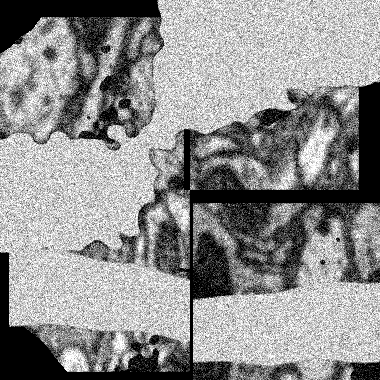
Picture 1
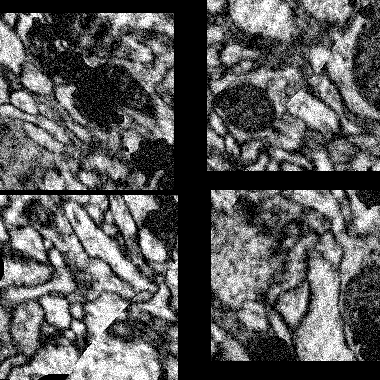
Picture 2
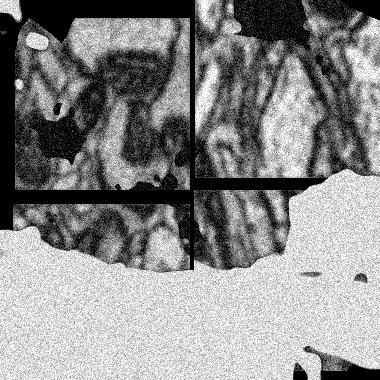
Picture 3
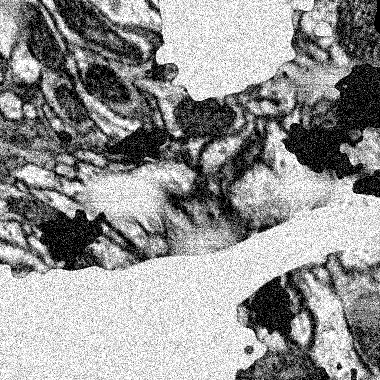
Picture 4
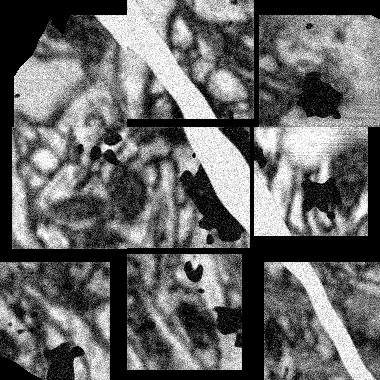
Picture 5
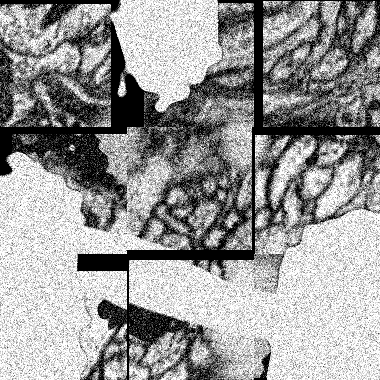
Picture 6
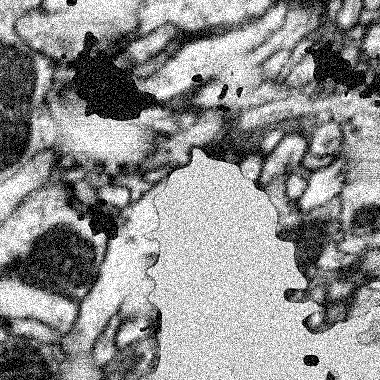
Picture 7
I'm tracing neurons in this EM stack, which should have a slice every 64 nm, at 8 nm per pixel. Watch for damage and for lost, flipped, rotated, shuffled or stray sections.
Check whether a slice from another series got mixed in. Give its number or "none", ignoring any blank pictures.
3

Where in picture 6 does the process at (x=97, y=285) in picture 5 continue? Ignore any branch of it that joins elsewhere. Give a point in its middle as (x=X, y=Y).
(x=234, y=81)

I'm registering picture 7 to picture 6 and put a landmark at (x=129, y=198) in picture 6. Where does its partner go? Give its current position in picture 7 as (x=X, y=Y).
(x=138, y=234)

